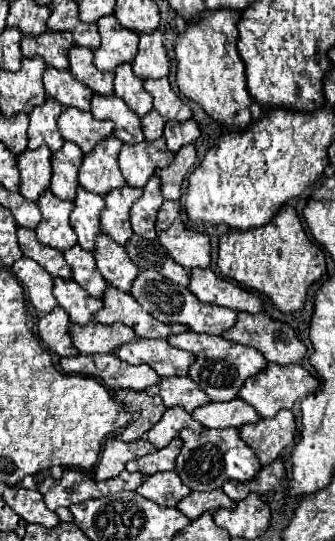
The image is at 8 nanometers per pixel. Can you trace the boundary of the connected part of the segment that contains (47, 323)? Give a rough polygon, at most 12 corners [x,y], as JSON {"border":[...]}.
{"border":[[55,308],[39,318],[39,338],[59,356],[79,354],[69,314]]}

